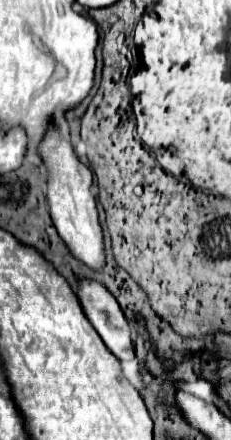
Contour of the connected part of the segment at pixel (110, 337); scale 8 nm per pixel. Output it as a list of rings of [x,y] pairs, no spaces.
[[[81,281],[79,297],[87,319],[109,351],[119,361],[131,361],[135,357],[133,333],[115,297],[105,289],[105,285],[95,281]]]

